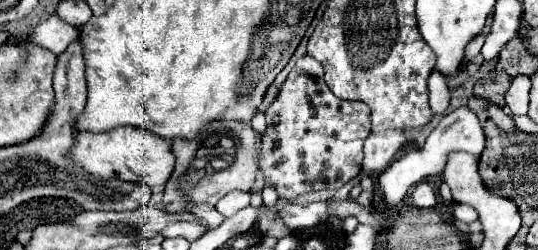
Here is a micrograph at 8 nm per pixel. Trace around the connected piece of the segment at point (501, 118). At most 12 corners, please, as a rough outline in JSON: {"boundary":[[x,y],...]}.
{"boundary":[[488,103],[488,117],[504,131],[514,129],[508,117],[498,105]]}

